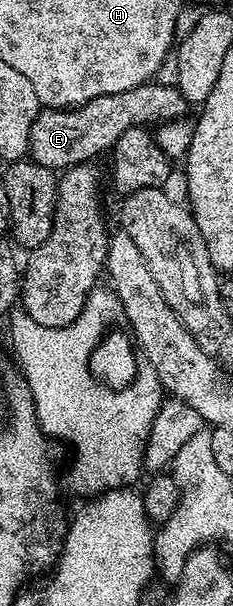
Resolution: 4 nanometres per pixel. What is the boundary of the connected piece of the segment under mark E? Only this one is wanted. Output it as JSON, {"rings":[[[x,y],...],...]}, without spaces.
{"rings":[[[160,80],[145,82],[143,86],[118,92],[110,96],[98,96],[86,104],[67,110],[41,109],[34,120],[30,143],[31,161],[46,168],[63,172],[71,166],[91,163],[100,153],[111,151],[116,141],[135,126],[151,127],[153,124],[172,122],[175,118],[185,117],[190,104],[182,96],[175,84],[163,86]]]}

